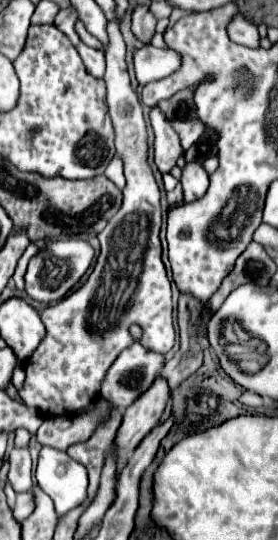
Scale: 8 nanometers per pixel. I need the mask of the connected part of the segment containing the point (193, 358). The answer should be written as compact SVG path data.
M180 293L178 299L178 327L180 327L180 349L178 353L172 357L172 361L166 361L162 367L162 375L168 379L170 389L178 387L178 383L186 377L190 377L200 365L202 365L202 351L208 347L206 337L200 333L200 319L202 319L202 303L198 299L194 299L194 295L190 293Z

